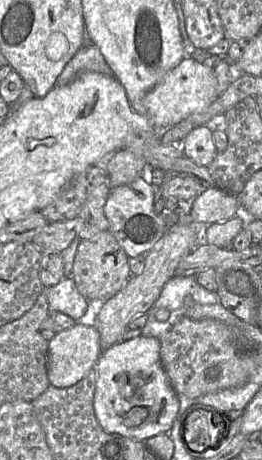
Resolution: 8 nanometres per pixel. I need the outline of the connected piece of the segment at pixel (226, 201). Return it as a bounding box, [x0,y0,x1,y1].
[189,187,238,223]

